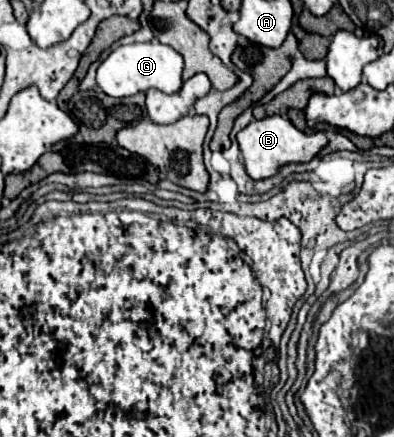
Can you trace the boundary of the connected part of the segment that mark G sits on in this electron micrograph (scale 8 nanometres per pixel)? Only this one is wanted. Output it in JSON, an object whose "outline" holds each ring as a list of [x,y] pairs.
{"outline":[[[153,38],[153,42],[145,44],[129,44],[115,48],[99,66],[97,70],[97,84],[99,88],[113,98],[125,98],[133,96],[137,92],[147,92],[149,88],[161,90],[165,94],[175,94],[181,90],[183,70],[183,58],[179,52],[175,52],[171,46],[163,46],[159,40]]]}

